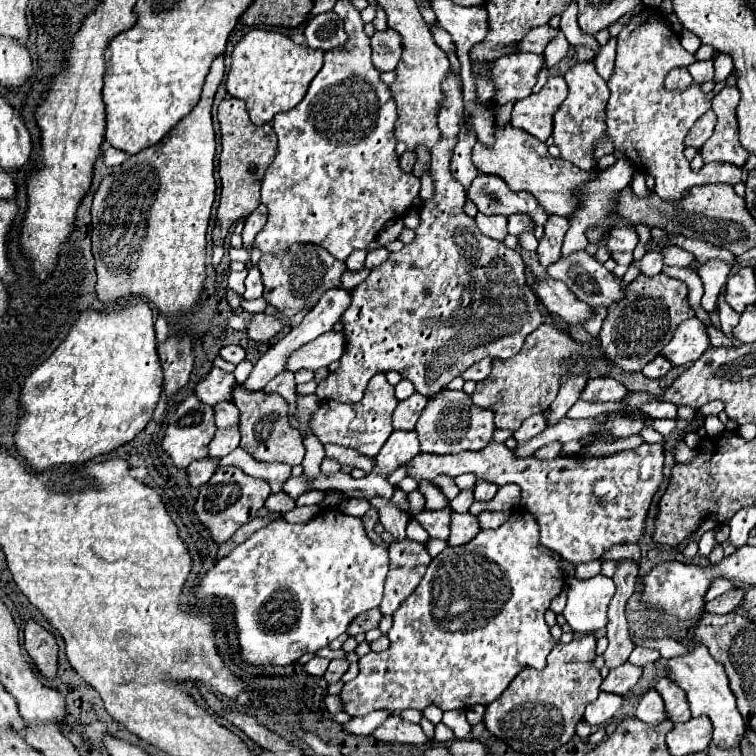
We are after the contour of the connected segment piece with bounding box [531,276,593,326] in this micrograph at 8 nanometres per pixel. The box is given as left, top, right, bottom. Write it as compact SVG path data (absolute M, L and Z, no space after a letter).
M549 276L535 278L531 288L539 296L539 300L545 304L545 308L561 316L567 324L583 326L583 322L593 316L591 308L585 302L577 300L577 296L573 296L573 292L569 292L569 288L559 280L553 280Z

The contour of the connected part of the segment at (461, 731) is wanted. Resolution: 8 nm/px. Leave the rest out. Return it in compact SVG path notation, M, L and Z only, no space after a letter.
M453 710L453 712L445 712L443 714L443 724L449 726L455 732L455 738L467 738L471 732L469 722L465 720L465 710Z

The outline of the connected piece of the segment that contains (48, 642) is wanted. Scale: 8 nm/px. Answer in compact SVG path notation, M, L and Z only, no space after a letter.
M29 620L25 624L25 650L37 666L39 674L51 680L57 672L57 642L53 634L41 628L37 622Z

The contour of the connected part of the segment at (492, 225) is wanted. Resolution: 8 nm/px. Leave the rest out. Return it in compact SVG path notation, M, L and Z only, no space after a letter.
M477 212L475 222L477 222L479 230L485 236L493 238L493 240L499 240L501 242L507 236L507 218L505 216L485 216L485 214Z

